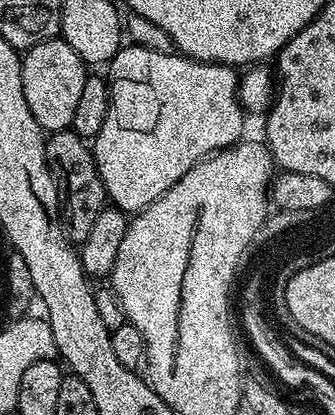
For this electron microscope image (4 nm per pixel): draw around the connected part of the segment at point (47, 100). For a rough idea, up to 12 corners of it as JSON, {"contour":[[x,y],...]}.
{"contour":[[64,39],[23,53],[22,94],[45,133],[67,132],[90,74]]}

